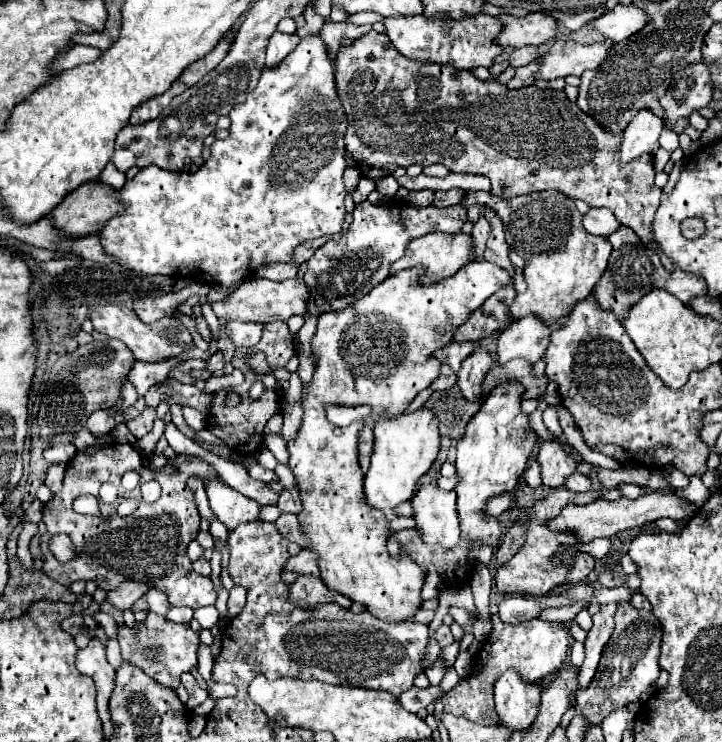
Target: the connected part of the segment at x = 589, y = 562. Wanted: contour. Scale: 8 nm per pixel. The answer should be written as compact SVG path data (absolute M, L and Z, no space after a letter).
M578 554L578 558L574 558L574 566L570 570L570 580L568 582L584 580L590 574L592 568L594 568L594 558L590 554Z

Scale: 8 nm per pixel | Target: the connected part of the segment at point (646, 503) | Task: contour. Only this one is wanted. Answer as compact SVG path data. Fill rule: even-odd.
M656 490L656 492L644 494L636 500L630 500L630 498L594 500L586 506L566 506L562 510L562 514L558 514L558 518L554 518L554 522L550 522L550 526L552 526L552 530L560 530L560 528L574 530L582 542L590 542L594 538L614 536L614 534L620 534L620 532L630 530L630 528L640 528L640 526L654 524L656 520L660 520L664 516L674 518L674 520L688 520L688 518L694 516L694 512L696 512L694 504L682 500L674 492L658 492Z

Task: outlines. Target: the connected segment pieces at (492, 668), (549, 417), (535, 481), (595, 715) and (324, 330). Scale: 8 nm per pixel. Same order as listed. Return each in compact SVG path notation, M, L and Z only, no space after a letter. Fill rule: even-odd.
M498 614L492 618L492 632L480 646L476 654L476 666L470 676L460 680L448 694L442 696L444 710L456 716L464 716L476 724L498 724L498 714L494 710L492 686L508 668L516 668L528 682L538 682L546 674L560 670L568 658L568 644L572 640L570 630L562 622L546 622L540 618L522 622L522 624L506 624ZM484 650L484 654L482 654Z
M548 406L546 410L544 410L544 424L546 424L546 428L554 434L554 436L562 436L562 428L560 428L560 424L558 424L558 412L556 412L556 406Z
M536 459L532 461L529 467L526 468L523 476L528 486L537 488L542 484L540 466Z
M620 602L614 616L614 632L604 646L598 672L586 690L576 692L576 712L584 714L592 724L600 724L612 708L640 702L640 696L658 680L660 676L660 644L662 626L660 620L650 610L636 610L630 602Z
M480 260L468 262L462 266L454 276L436 282L432 286L420 286L418 276L422 274L420 268L410 268L388 276L382 284L370 290L362 300L354 302L342 312L326 312L318 316L318 330L312 338L312 352L316 356L316 370L308 384L302 388L302 424L298 434L286 442L290 460L288 466L292 468L298 486L300 486L300 500L302 512L298 514L298 522L302 534L308 538L308 548L318 554L320 576L324 584L348 596L354 602L362 602L368 612L384 622L406 622L412 620L412 612L418 610L422 598L420 590L424 584L424 570L414 564L410 558L390 558L386 554L386 538L388 538L388 522L382 514L374 514L370 506L366 506L362 494L362 478L364 472L358 462L358 436L360 430L366 426L364 420L352 422L348 428L334 426L326 420L326 406L368 406L370 420L376 422L380 416L396 418L400 416L408 404L414 400L418 392L428 388L432 380L440 374L440 362L432 358L432 354L446 346L452 340L454 326L466 322L470 312L484 304L496 290L514 284L508 270Z

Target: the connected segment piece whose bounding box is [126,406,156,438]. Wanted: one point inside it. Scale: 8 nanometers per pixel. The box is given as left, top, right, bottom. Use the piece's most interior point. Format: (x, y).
(142, 425)

